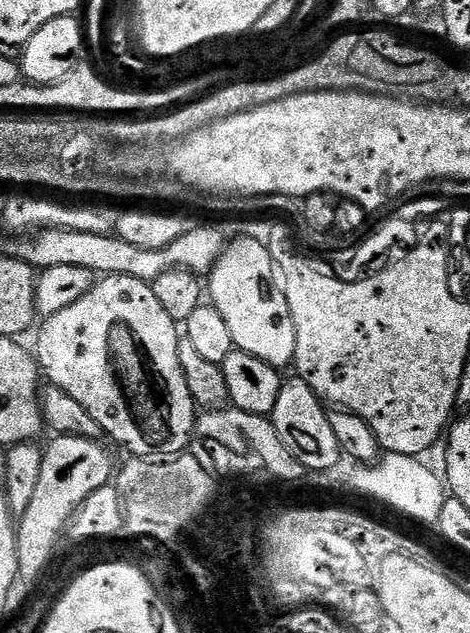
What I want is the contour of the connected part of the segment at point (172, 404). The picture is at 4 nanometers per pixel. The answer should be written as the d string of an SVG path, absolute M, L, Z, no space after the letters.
M103 275L82 300L58 312L58 316L43 319L39 326L34 357L43 377L47 381L49 378L55 389L78 400L78 404L98 420L109 439L112 437L118 445L125 446L129 455L142 459L168 460L189 449L192 431L196 429L198 407L190 396L178 360L182 334L175 320L166 313L166 308L162 308L158 296L154 296L149 283L134 276Z

